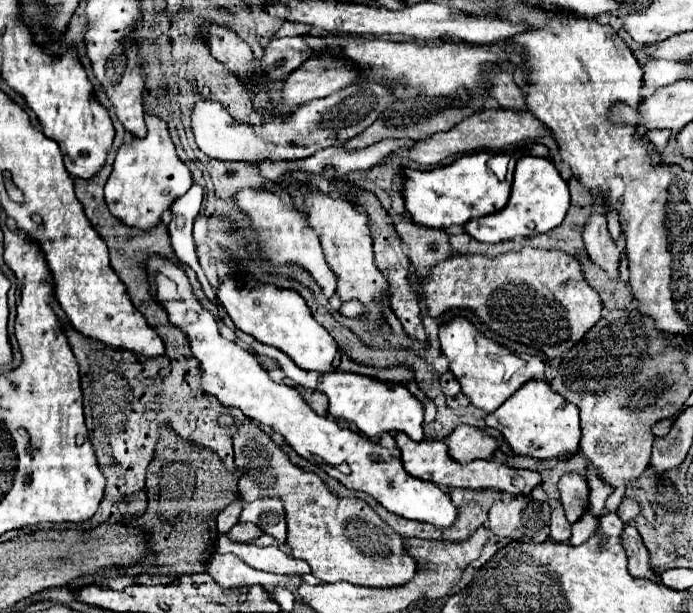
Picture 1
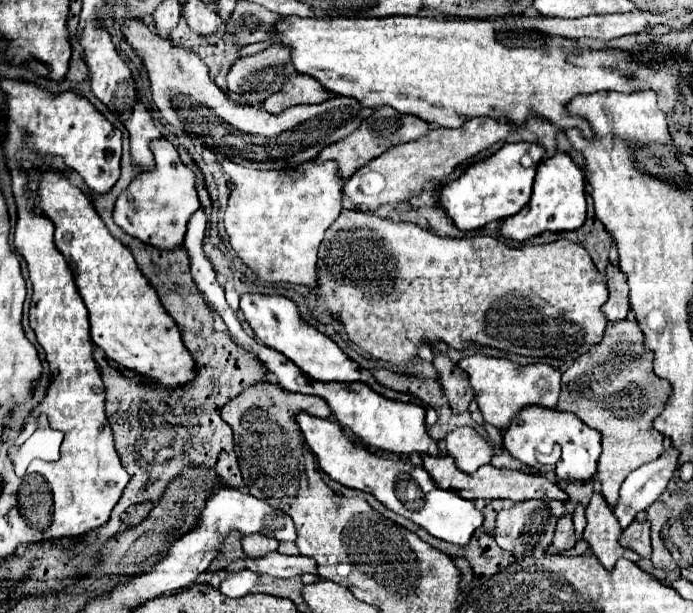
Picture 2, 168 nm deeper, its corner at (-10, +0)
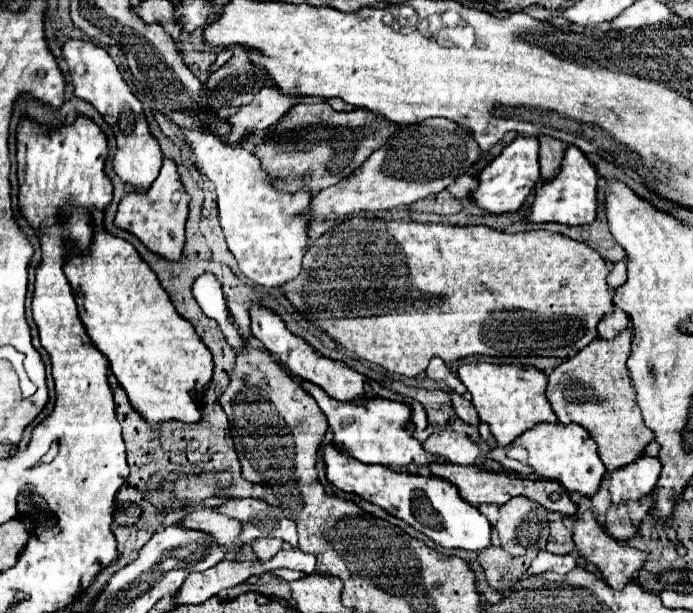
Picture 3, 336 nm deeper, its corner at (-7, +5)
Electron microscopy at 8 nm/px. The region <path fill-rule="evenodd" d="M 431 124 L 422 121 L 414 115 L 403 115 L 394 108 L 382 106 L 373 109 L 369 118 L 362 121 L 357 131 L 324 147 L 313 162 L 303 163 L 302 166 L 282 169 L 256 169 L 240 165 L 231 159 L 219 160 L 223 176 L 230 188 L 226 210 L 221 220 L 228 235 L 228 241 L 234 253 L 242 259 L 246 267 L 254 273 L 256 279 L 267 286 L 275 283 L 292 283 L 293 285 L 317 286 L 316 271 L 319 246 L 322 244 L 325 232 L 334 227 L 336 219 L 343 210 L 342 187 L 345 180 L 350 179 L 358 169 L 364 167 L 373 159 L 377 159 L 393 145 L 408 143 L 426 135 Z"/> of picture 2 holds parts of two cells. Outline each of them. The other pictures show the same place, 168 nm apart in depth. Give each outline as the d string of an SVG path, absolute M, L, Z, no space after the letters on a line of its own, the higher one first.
M382 106L373 109L369 118L365 118L365 121L362 121L361 126L358 126L357 131L353 131L353 134L347 135L346 138L324 147L318 153L317 158L314 158L313 162L320 164L324 161L335 161L338 177L348 180L358 169L364 167L366 163L373 159L377 159L379 155L388 151L393 145L408 143L421 138L430 129L431 124L422 121L418 117L414 117L414 115L403 115L403 113L398 113L392 107Z
M228 158L219 162L230 188L221 220L234 253L264 285L292 283L315 288L319 246L343 210L345 179L338 177L335 161L306 162L285 170L251 168Z

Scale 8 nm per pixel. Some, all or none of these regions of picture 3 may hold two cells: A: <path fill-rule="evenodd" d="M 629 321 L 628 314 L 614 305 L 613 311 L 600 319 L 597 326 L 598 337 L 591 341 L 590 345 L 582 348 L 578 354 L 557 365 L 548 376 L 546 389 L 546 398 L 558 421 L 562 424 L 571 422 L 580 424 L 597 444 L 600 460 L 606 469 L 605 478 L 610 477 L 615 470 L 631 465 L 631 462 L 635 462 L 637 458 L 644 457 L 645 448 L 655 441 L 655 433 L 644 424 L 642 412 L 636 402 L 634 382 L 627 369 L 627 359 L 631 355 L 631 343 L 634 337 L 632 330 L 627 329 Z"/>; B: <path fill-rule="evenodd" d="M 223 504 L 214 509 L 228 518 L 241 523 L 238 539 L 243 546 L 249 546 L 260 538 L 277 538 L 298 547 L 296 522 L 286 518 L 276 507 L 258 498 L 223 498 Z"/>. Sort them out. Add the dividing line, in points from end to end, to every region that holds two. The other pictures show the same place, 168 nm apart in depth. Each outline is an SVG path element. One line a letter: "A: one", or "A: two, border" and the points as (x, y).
A: two, border (626, 329), (621, 329), (609, 338), (598, 337)
B: one

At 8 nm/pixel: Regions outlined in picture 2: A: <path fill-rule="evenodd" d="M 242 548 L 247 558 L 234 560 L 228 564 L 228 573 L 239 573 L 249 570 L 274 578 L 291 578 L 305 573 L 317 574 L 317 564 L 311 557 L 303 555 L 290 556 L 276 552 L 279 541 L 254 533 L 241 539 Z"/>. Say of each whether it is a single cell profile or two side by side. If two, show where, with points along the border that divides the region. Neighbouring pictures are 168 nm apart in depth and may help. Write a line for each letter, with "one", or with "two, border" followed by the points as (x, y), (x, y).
A: two, border (275, 552), (268, 552), (258, 558), (247, 558)

